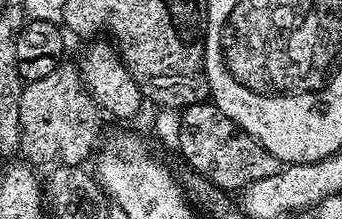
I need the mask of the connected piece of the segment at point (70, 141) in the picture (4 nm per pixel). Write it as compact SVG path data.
M61 62L46 78L25 83L20 103L20 147L31 165L83 165L100 136L101 109L98 107L81 69Z

